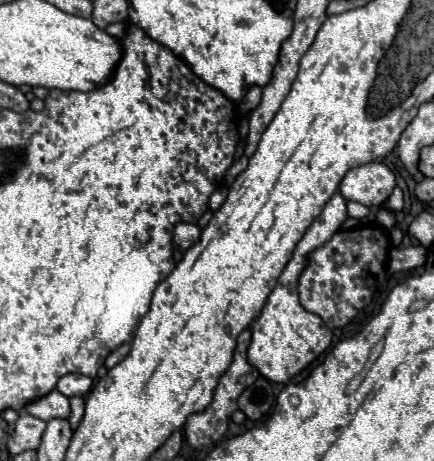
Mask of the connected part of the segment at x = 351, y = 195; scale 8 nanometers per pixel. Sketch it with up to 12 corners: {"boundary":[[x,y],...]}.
{"boundary":[[382,162],[352,168],[340,182],[346,200],[382,206],[396,176]]}

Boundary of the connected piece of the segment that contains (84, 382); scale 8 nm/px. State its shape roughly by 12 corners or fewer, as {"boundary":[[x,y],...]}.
{"boundary":[[64,374],[56,390],[64,396],[86,396],[92,378]]}

